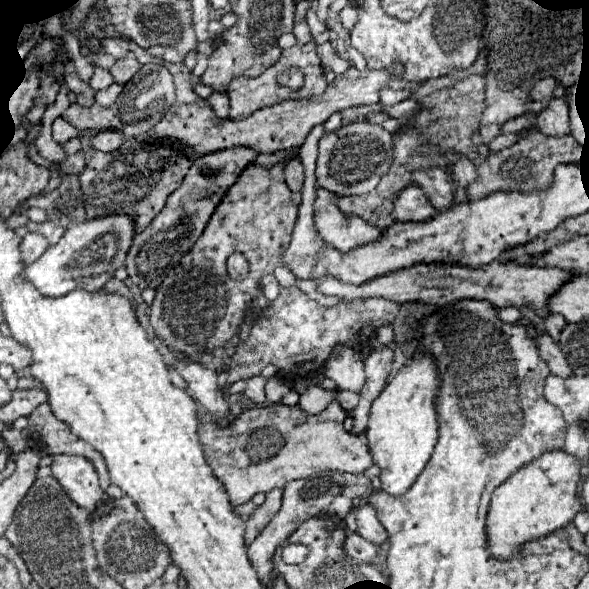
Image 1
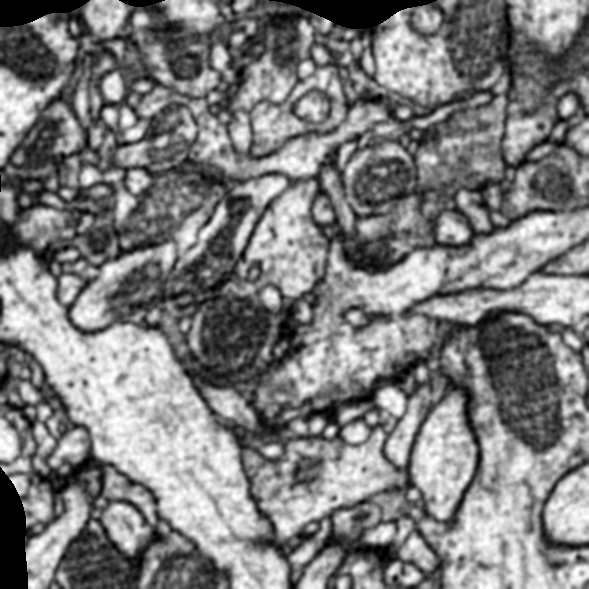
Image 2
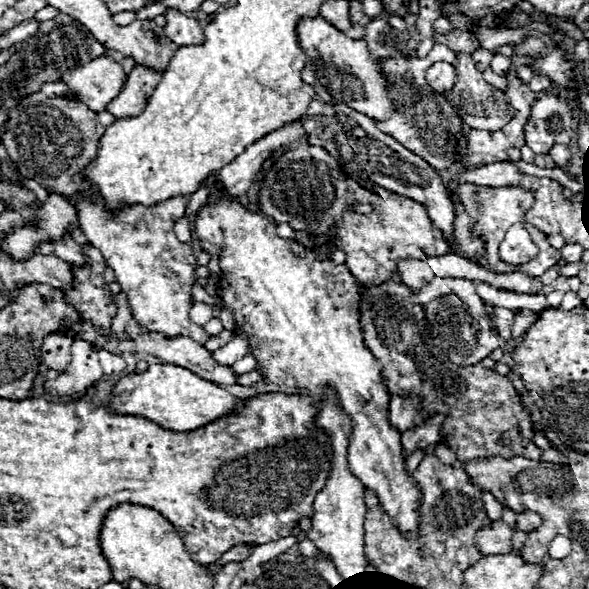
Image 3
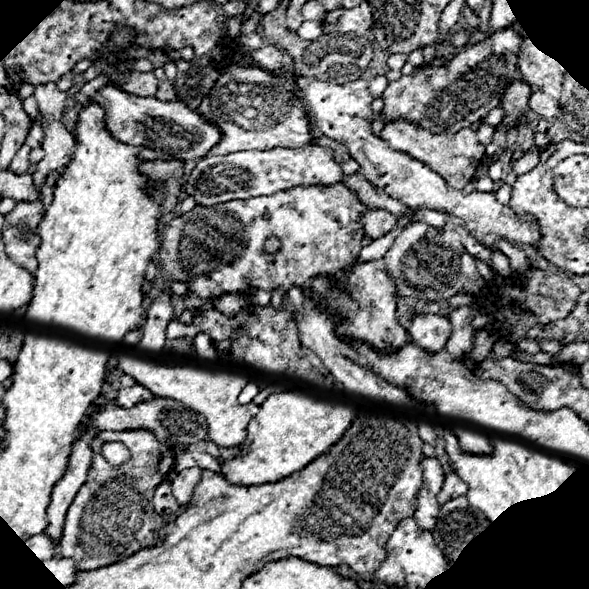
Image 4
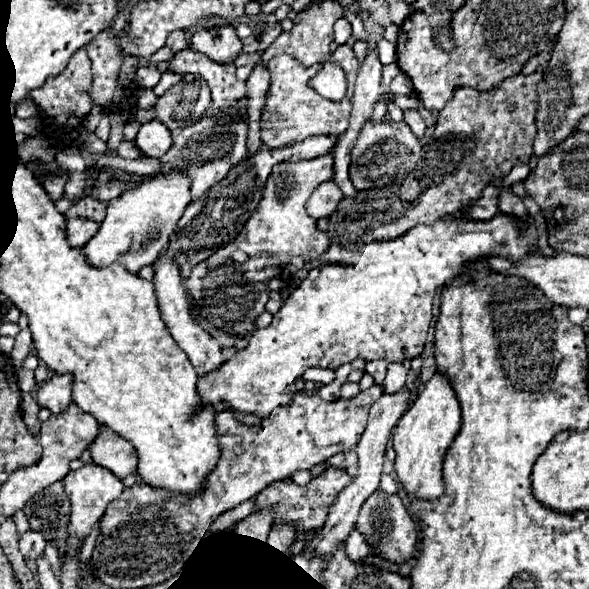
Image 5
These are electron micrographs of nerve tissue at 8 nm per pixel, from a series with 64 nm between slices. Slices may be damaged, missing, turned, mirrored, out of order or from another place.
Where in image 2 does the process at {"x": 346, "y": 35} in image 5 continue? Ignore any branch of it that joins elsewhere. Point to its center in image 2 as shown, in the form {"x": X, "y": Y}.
{"x": 321, "y": 55}

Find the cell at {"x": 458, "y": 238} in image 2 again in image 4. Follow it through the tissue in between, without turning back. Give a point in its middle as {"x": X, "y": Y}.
{"x": 433, "y": 334}

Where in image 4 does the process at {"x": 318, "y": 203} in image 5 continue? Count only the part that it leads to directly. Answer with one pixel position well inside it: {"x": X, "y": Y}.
{"x": 377, "y": 223}

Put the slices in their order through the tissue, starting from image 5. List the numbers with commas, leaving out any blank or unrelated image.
5, 3, 2, 1, 4

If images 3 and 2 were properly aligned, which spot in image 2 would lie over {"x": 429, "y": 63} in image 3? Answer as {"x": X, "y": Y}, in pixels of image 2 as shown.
{"x": 126, "y": 193}

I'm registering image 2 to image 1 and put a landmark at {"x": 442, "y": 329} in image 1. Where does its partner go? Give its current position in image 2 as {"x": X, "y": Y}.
{"x": 479, "y": 348}

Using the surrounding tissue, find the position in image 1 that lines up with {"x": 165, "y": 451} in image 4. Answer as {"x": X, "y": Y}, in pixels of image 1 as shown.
{"x": 332, "y": 515}

